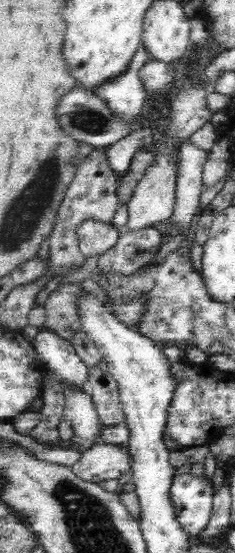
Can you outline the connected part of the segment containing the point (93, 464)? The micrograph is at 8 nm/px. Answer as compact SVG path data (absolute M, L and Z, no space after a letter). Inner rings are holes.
M99 443L85 451L71 469L82 481L99 484L110 479L127 480L131 467L127 445Z

